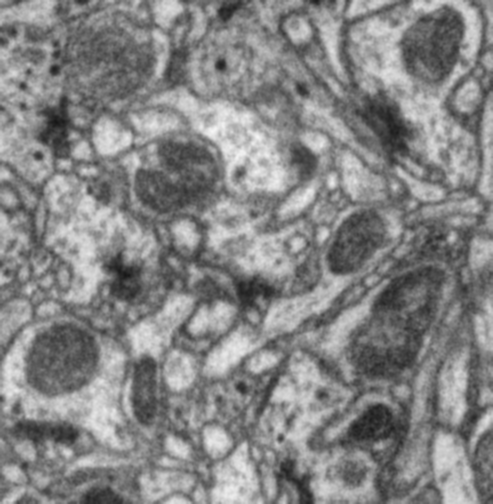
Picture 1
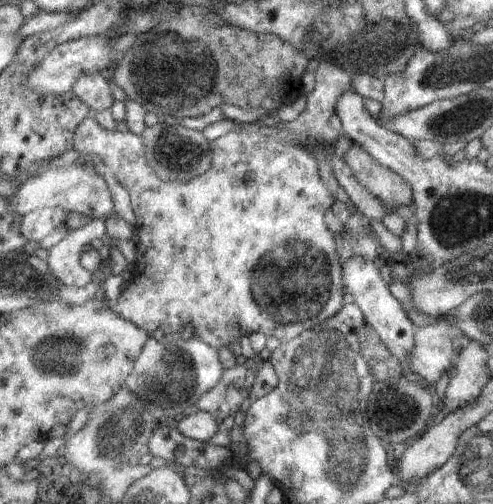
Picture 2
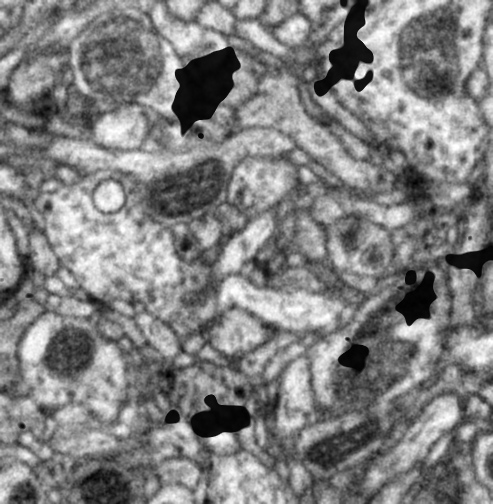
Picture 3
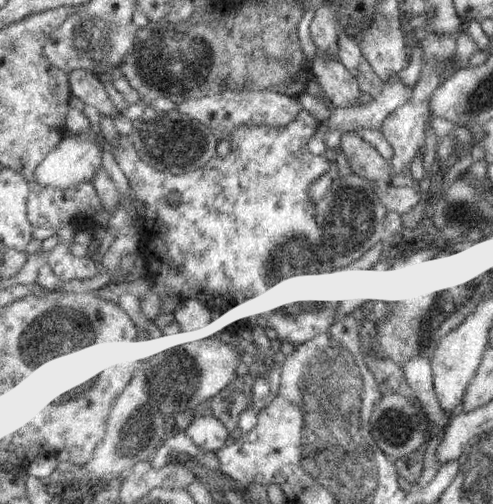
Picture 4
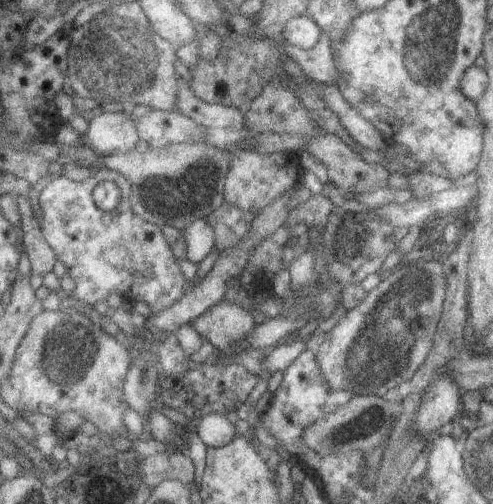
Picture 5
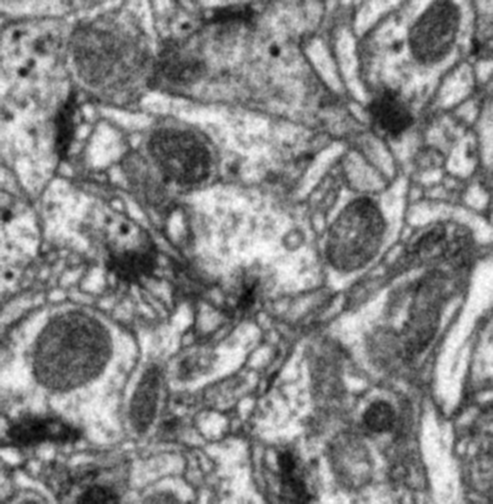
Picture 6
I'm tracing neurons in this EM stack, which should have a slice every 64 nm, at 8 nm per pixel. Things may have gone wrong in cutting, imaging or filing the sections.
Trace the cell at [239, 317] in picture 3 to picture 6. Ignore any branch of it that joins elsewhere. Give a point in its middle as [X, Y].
[208, 320]

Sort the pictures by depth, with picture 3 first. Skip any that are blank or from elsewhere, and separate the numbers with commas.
3, 5, 1, 6, 4, 2

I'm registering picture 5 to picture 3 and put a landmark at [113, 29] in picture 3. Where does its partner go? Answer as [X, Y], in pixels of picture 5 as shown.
[111, 31]

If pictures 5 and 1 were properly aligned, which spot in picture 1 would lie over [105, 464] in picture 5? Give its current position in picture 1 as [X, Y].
[108, 473]

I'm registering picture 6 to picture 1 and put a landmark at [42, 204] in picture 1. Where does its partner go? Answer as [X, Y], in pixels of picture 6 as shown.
[42, 208]

